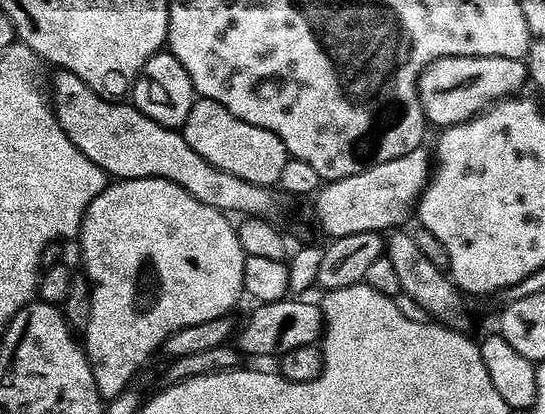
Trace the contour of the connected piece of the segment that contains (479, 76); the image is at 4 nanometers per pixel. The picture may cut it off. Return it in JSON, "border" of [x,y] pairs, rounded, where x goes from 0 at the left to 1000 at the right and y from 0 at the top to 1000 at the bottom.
{"border":[[[815,135],[791,150],[772,171],[772,184],[765,193],[765,237],[772,249],[782,292],[789,302],[802,300],[804,312],[813,312],[864,287],[912,244],[927,239],[928,232],[950,229],[961,215],[956,213],[961,203],[967,203],[961,145],[921,135]]]}

